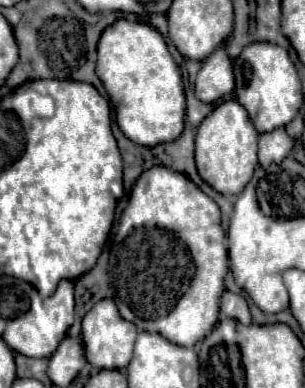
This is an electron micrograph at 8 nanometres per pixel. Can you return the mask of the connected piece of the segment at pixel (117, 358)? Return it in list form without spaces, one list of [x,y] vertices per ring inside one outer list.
[[[101,299],[83,317],[81,337],[85,343],[85,357],[93,367],[125,371],[125,367],[129,365],[129,361],[133,357],[133,343],[137,337],[137,327],[119,317],[113,299]]]

